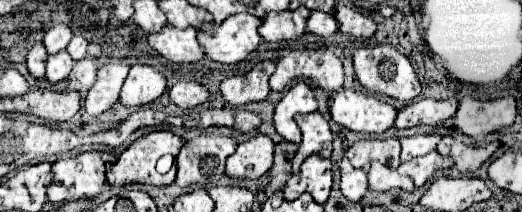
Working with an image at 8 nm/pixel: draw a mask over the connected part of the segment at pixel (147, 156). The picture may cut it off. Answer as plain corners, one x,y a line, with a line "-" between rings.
155,130
155,132
149,132
141,138
137,138
129,148
125,148
121,152
121,156
117,158
117,162
113,164
107,164
107,182
109,184
115,184
115,186
121,186
121,184
131,184
131,182
143,182
143,184
157,184
157,186
163,186
163,184
171,184
175,180
175,168
171,168
167,174
159,174
155,170
155,164
157,160
163,156
163,154
173,154
177,156
179,148
185,144
185,140
169,130

